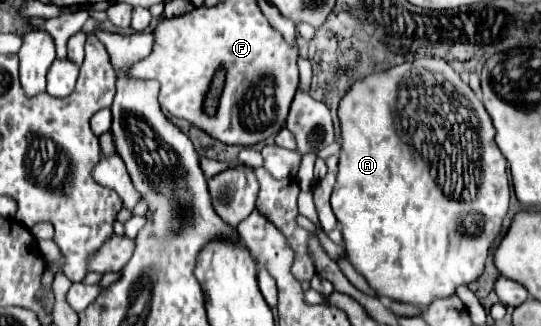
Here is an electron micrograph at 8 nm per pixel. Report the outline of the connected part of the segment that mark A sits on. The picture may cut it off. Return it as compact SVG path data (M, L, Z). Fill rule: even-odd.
M422 58L414 62L404 62L400 66L392 66L384 72L376 72L366 76L364 80L358 80L342 98L338 116L340 116L340 128L342 128L342 152L340 152L340 164L338 164L338 178L336 178L336 186L330 202L344 236L346 258L350 260L354 270L366 278L368 286L376 292L376 296L380 298L386 296L390 300L414 304L420 308L430 306L436 298L448 298L456 294L456 288L462 284L476 282L484 272L484 264L494 240L500 236L502 220L508 214L508 202L510 202L506 158L502 156L502 152L494 142L492 118L486 114L486 108L476 98L476 94L468 86L464 86L460 76L450 68L448 62L444 62L442 58ZM438 174L440 178L452 178L454 192L450 196L444 194L444 190L440 190L440 184L436 180Z

